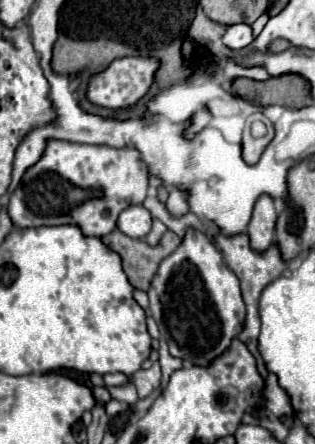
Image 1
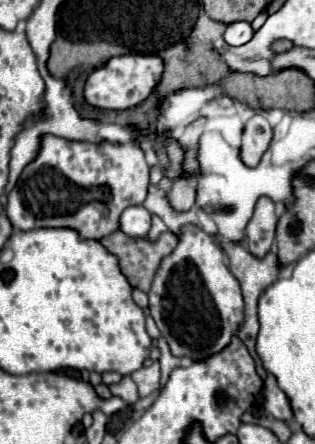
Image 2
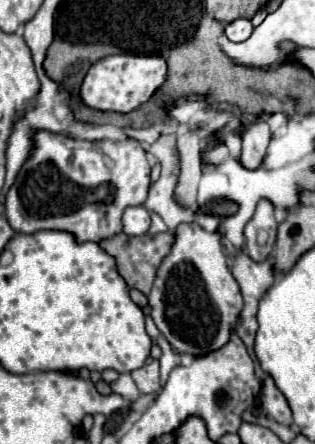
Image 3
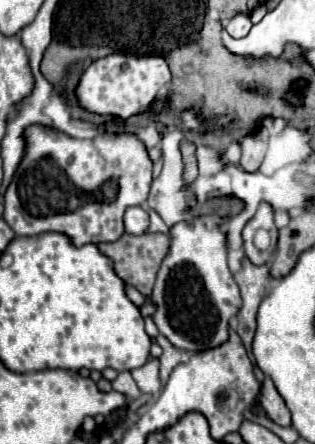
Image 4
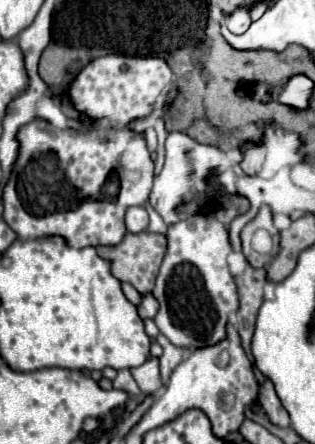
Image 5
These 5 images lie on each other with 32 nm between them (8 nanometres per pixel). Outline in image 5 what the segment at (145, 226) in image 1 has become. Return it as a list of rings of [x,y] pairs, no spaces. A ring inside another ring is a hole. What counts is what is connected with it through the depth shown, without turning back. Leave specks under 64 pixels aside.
[[[142,206],[128,208],[126,212],[126,230],[132,234],[144,232],[148,228],[148,212]]]

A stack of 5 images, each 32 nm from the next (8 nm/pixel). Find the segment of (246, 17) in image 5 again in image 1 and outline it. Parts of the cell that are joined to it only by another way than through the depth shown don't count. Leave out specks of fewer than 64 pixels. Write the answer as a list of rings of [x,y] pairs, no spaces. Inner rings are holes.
[[[234,24],[234,26],[228,26],[226,34],[222,36],[224,46],[228,46],[230,50],[242,50],[242,48],[250,46],[252,40],[254,40],[252,28],[250,28],[248,24]]]

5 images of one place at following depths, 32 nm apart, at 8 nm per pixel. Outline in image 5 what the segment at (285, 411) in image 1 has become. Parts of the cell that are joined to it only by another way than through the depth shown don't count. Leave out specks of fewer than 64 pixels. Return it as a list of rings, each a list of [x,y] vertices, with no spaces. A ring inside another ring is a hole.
[[[266,380],[262,386],[260,386],[260,396],[258,396],[258,402],[262,404],[264,412],[268,414],[270,422],[276,424],[276,426],[282,426],[282,428],[288,428],[290,426],[290,416],[286,412],[286,408],[282,406],[276,390],[274,390],[274,384],[270,380]]]

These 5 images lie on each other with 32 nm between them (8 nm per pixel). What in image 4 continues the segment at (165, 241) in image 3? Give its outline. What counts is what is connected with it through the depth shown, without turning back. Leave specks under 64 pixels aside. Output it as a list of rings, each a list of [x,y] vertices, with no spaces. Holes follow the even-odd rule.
[[[148,232],[140,236],[124,234],[112,244],[100,244],[100,252],[114,260],[116,274],[128,284],[150,296],[162,258],[168,254],[170,236],[158,234],[158,244],[148,244]]]

